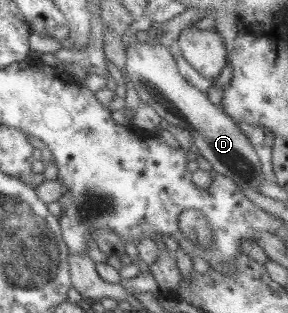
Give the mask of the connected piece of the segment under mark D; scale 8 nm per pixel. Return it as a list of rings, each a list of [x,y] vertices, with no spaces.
[[[133,35],[131,37],[128,46],[124,47],[126,63],[123,64],[123,69],[126,70],[128,80],[132,83],[141,104],[150,105],[161,119],[189,131],[194,144],[197,144],[200,149],[199,155],[208,161],[217,175],[222,175],[234,181],[238,186],[257,191],[258,183],[261,180],[259,177],[261,163],[249,139],[246,139],[246,136],[240,131],[238,124],[229,115],[226,115],[221,107],[213,105],[203,90],[190,85],[178,73],[175,59],[172,58],[169,48],[164,47],[157,40],[151,43],[148,41],[137,42]]]

